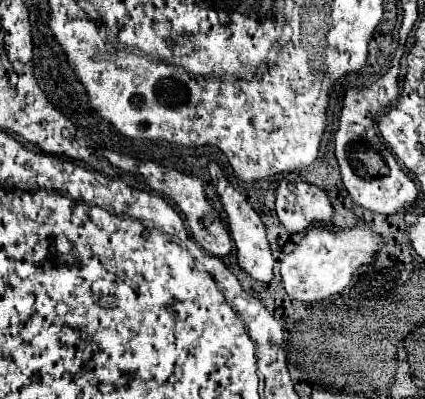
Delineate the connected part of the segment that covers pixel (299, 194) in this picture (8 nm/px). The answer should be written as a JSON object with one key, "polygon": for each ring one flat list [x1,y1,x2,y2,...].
{"polygon":[[280,180,276,192,276,214,290,234,308,232,312,226,330,224,334,206,324,190,308,182]]}

